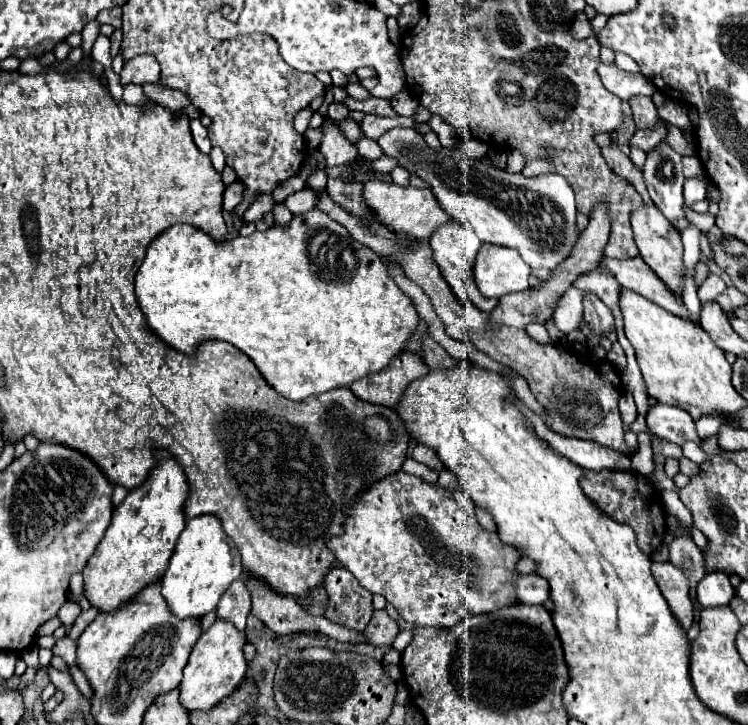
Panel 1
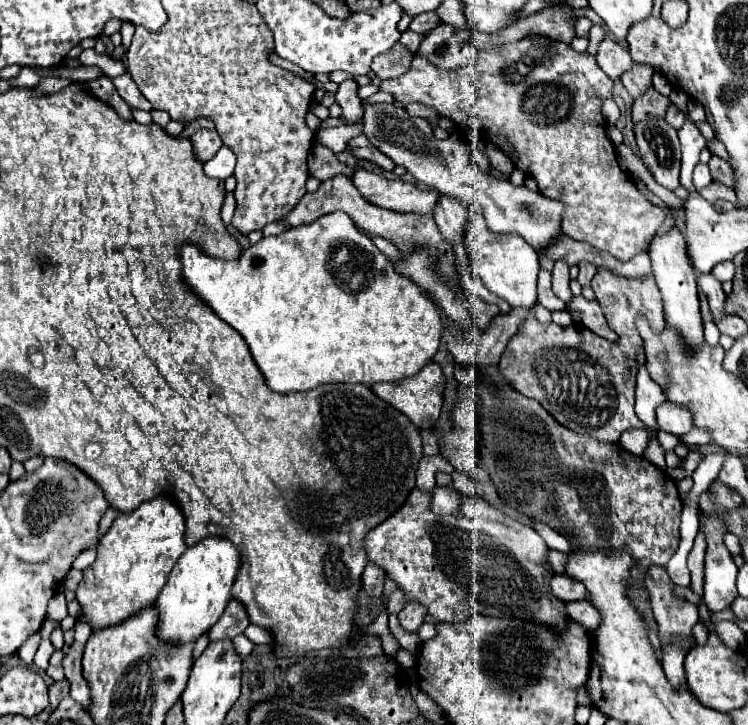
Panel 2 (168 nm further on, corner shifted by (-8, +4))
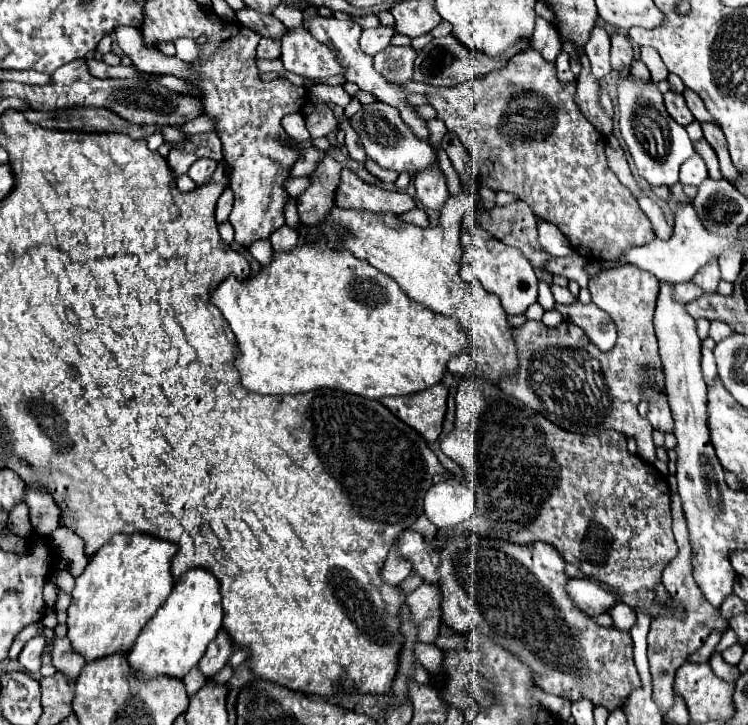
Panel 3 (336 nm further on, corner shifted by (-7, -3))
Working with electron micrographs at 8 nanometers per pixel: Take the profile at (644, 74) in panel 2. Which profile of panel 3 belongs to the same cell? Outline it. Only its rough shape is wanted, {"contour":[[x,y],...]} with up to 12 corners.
{"contour":[[611,35],[611,67],[627,73],[633,65],[631,41]]}

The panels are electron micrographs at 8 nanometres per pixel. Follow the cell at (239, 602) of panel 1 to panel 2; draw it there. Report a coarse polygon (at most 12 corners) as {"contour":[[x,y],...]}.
{"contour":[[230,600],[226,614],[210,628],[210,642],[232,640],[250,624],[244,606]]}

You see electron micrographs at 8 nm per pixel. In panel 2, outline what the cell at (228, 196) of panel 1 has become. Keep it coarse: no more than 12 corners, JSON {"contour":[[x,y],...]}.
{"contour":[[234,194],[226,196],[222,206],[222,222],[228,226],[236,210]]}

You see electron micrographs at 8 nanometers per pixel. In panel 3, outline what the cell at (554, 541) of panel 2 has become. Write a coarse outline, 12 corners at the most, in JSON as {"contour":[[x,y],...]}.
{"contour":[[617,601],[607,609],[613,627],[629,631],[637,619],[635,609]]}

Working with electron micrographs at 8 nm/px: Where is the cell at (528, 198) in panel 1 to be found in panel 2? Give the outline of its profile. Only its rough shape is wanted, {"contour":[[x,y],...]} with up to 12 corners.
{"contour":[[396,104],[364,136],[418,182],[480,202],[488,228],[542,250],[564,204],[480,172],[472,146]]}

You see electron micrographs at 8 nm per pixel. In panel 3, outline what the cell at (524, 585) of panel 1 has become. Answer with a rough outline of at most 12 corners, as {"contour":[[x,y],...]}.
{"contour":[[569,579],[567,595],[587,615],[605,613],[617,599],[587,579]]}

